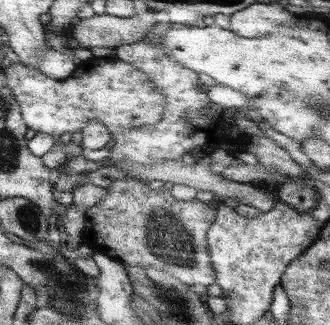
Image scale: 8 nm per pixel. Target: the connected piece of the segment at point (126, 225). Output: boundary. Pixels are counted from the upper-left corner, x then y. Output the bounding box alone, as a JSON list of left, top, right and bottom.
[85,178,215,290]

